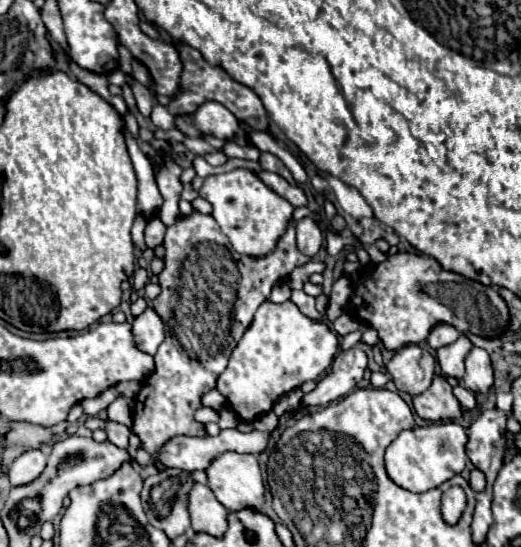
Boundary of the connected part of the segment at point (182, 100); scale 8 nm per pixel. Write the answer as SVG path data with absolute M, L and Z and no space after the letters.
M175 44L177 52L179 52L179 58L181 58L181 64L183 64L183 70L179 74L179 88L173 96L173 100L169 102L169 112L173 116L191 116L195 114L195 110L203 104L203 102L219 102L223 106L227 106L227 110L231 110L237 120L245 122L251 130L257 130L257 132L267 132L269 130L269 118L267 118L267 112L261 104L261 98L247 86L239 84L237 80L233 80L221 66L211 66L201 54L199 50L187 46L187 44Z

